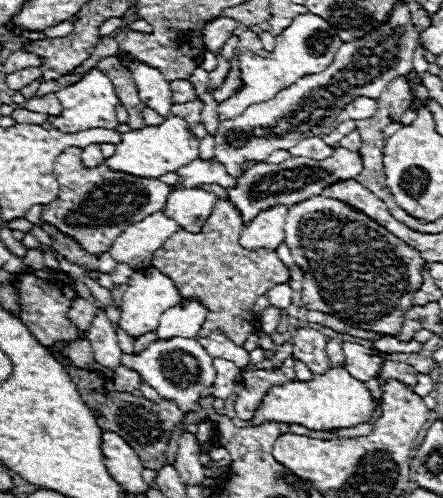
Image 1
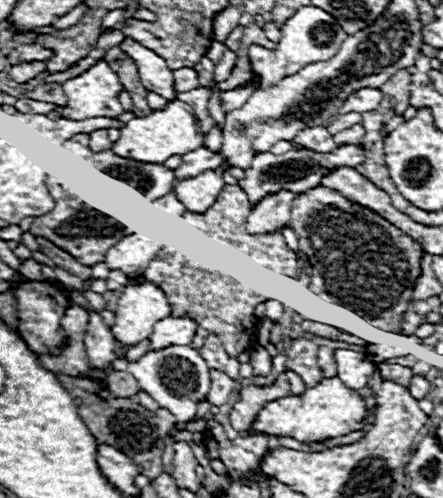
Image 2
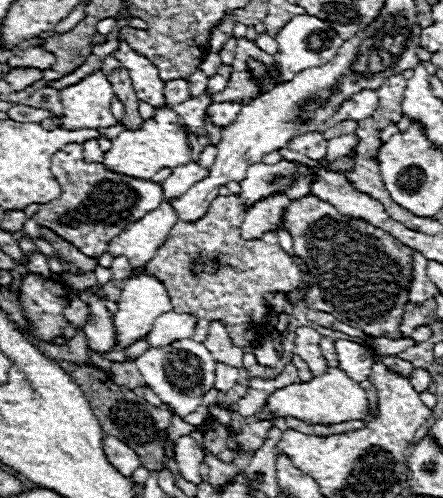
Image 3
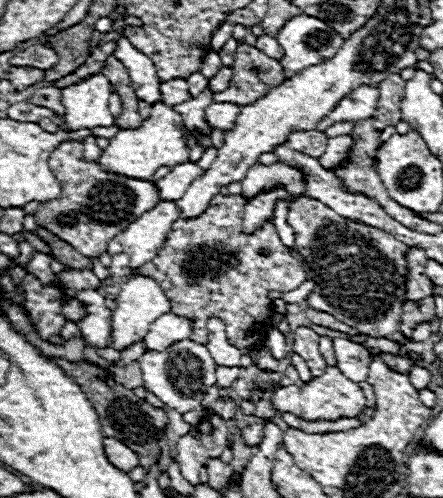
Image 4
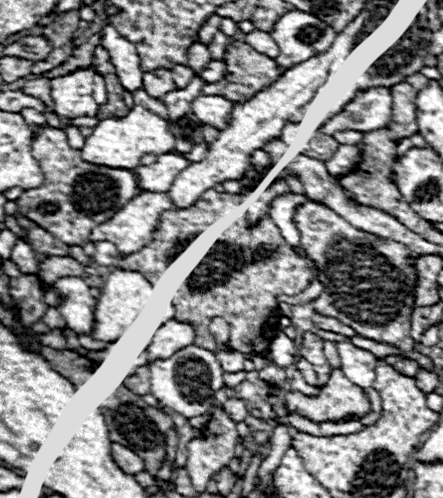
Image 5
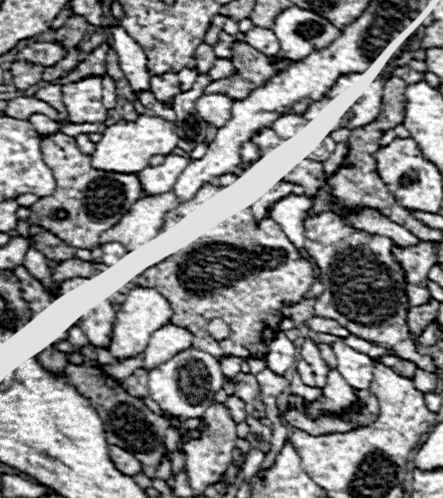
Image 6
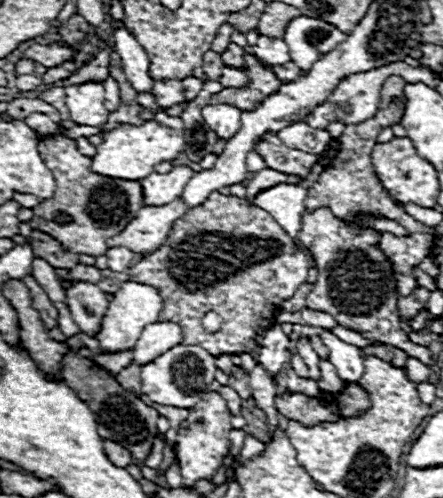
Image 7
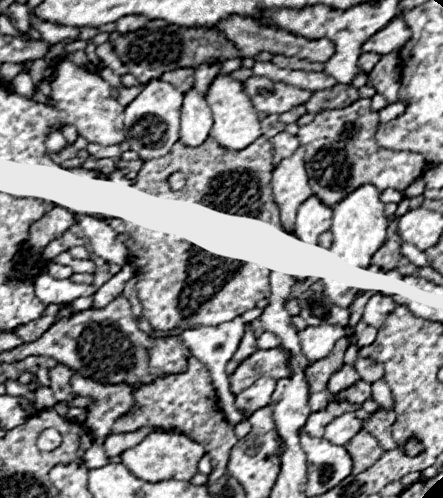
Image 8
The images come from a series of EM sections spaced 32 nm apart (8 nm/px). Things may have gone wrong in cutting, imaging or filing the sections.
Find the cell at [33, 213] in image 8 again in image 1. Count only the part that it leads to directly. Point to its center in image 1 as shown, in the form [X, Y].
[362, 477]

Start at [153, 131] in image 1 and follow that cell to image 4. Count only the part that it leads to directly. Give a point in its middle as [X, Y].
[160, 141]

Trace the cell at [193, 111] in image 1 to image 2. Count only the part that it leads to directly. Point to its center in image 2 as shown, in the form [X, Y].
[199, 98]

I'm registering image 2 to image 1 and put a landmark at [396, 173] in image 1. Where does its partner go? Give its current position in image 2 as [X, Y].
[401, 164]

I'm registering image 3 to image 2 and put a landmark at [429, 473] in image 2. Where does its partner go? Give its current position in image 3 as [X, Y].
[432, 467]

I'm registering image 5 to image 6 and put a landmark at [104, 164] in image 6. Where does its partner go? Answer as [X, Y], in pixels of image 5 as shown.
[93, 158]

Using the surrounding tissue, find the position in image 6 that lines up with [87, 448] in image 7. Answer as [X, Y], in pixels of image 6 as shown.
[92, 454]

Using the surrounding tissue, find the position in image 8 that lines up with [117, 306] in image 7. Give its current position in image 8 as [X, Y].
[247, 115]

